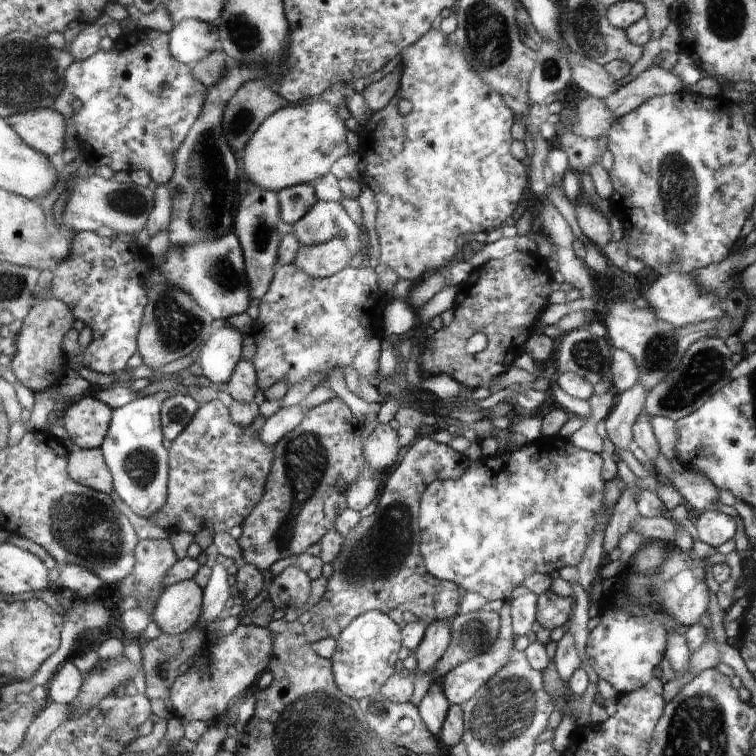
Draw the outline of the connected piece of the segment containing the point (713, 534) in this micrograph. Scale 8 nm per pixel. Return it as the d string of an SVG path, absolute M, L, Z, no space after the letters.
M712 509L703 511L695 526L700 541L714 548L732 539L737 532L734 518Z

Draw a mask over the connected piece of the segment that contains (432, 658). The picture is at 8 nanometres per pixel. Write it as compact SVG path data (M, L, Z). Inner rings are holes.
M451 620L433 621L428 624L426 636L416 651L418 669L424 673L433 673L438 660L444 655L451 640Z

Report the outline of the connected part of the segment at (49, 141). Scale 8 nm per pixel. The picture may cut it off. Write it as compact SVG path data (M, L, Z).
M55 108L19 113L8 122L30 146L47 156L67 150L66 134L72 131L66 118Z

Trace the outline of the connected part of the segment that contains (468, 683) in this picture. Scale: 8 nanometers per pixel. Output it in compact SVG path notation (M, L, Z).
M506 598L504 605L500 608L498 637L492 644L492 647L487 652L458 664L458 666L452 668L452 670L440 680L442 693L450 704L453 703L454 705L462 706L468 703L483 685L486 685L497 673L509 665L509 661L511 660L510 652L512 652L512 646L514 646L517 637L515 633L512 632L513 622L510 604L511 599Z

